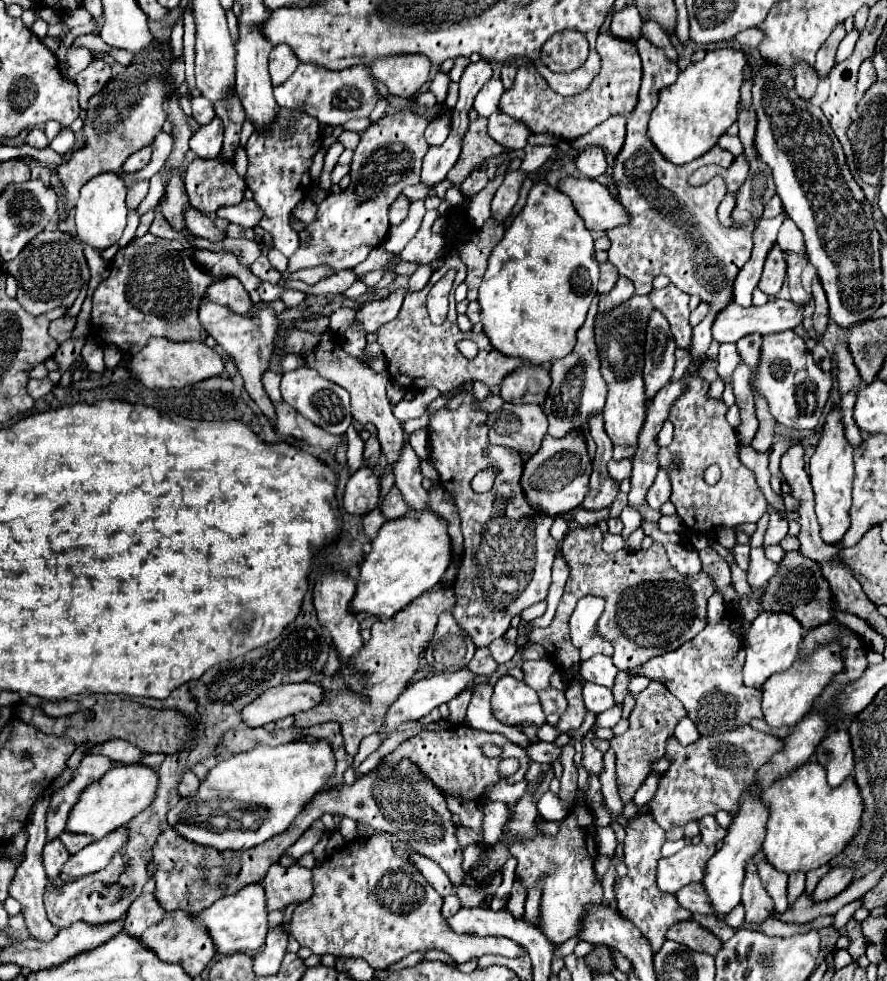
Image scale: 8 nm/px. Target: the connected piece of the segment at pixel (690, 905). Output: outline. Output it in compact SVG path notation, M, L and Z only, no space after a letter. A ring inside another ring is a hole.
M690 883L688 887L680 889L676 893L680 905L684 909L688 909L690 913L702 913L702 915L716 915L716 911L712 911L712 903L708 903L708 893L704 891L702 883Z

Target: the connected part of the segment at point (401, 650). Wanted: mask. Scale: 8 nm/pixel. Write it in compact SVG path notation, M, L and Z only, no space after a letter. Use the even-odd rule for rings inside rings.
M436 585L432 591L418 597L414 603L410 603L406 609L398 611L394 617L390 617L386 621L378 619L372 625L370 641L352 659L354 669L368 673L368 679L366 679L368 687L364 687L362 683L358 683L356 677L352 677L354 675L352 667L342 667L342 671L334 679L326 677L322 681L322 687L326 689L326 699L318 707L304 711L304 713L298 713L294 717L296 719L294 727L312 727L312 725L318 725L324 721L336 721L342 727L346 751L348 751L348 755L354 757L360 741L366 735L378 733L382 729L384 715L388 713L388 707L398 699L398 695L410 685L412 677L416 675L420 653L432 641L438 617L444 611L452 611L454 605L456 605L456 595L454 595L452 587ZM358 695L366 695L370 699L370 703L364 703Z

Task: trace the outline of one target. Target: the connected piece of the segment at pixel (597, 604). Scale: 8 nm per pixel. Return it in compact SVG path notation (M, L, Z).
M582 597L569 619L570 638L576 647L580 647L580 657L590 659L592 655L604 653L612 655L612 643L596 635L598 615L604 611L604 599L600 597Z

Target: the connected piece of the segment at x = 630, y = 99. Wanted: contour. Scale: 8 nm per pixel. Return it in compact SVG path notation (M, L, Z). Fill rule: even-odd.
M600 33L596 41L596 51L602 61L598 75L594 77L594 81L586 91L572 97L556 95L556 91L552 91L548 83L544 83L544 77L540 77L534 65L522 65L518 69L514 85L500 99L502 113L522 121L532 133L548 131L564 141L574 141L586 135L588 131L592 131L596 125L604 123L612 115L622 115L622 117L630 115L636 107L640 79L642 79L640 55L636 51L636 45L616 39L610 33L604 35Z

